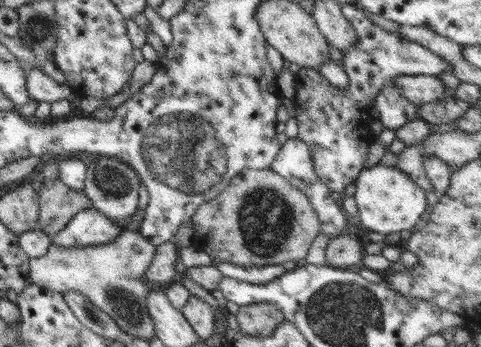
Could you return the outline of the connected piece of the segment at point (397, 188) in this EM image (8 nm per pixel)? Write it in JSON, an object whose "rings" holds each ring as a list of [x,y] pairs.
{"rings":[[[377,163],[374,167],[363,169],[356,178],[358,217],[361,227],[373,232],[391,234],[401,230],[414,230],[426,217],[428,203],[425,192],[413,182],[408,174],[395,166]]]}

